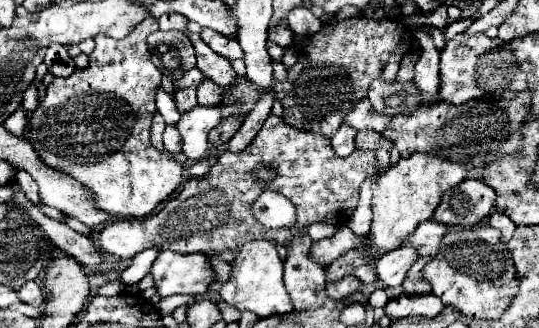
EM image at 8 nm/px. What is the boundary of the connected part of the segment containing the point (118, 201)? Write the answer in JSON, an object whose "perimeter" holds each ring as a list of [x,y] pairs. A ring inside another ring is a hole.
{"perimeter":[[[149,17],[139,23],[125,39],[111,39],[107,35],[95,37],[95,51],[87,69],[77,69],[71,77],[55,77],[47,87],[47,95],[39,101],[29,119],[29,141],[35,145],[43,163],[71,175],[93,191],[97,207],[113,217],[147,217],[163,203],[183,181],[183,163],[177,163],[171,153],[157,151],[149,141],[151,119],[157,113],[155,93],[161,83],[161,71],[151,63],[147,49],[147,35],[157,31],[157,19]]]}

